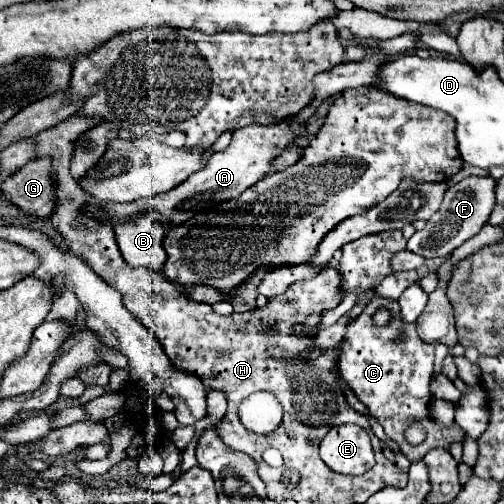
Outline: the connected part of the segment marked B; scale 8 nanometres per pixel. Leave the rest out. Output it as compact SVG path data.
M146 212L128 222L116 222L114 232L128 266L162 272L168 254L164 250L164 226L156 212Z

